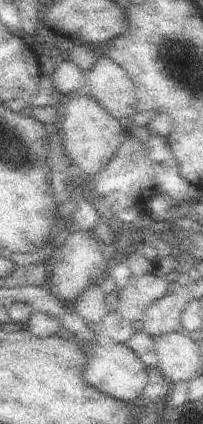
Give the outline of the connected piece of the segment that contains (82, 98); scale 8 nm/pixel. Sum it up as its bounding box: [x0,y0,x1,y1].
[62,93,126,179]

